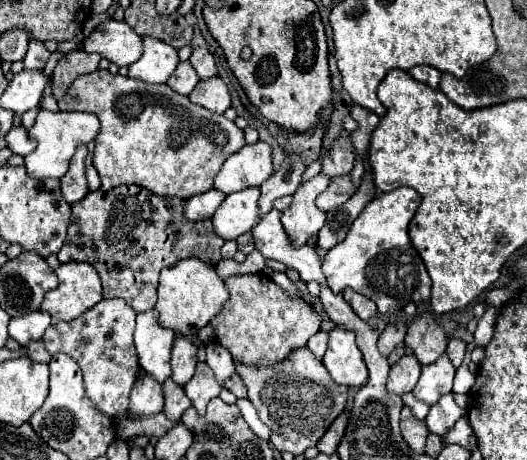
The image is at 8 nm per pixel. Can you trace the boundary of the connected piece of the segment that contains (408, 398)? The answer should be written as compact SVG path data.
M411 393L404 394L404 396L402 396L402 400L405 405L410 407L413 415L416 418L420 420L424 420L426 418L430 406L428 406L424 402L420 402L419 400L416 400L416 398L414 398L414 396L412 396Z

